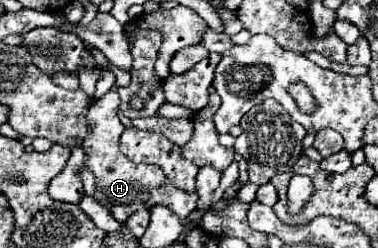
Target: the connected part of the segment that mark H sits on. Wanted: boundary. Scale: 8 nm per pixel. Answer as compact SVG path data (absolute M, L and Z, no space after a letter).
M112 89L102 99L94 101L88 109L88 115L86 115L86 119L88 119L88 137L84 139L82 149L88 157L86 167L96 177L96 195L94 195L94 199L100 205L104 205L112 213L112 217L120 223L124 223L138 209L142 209L142 207L150 209L150 207L156 207L156 205L164 205L164 207L172 209L172 213L176 213L180 219L186 219L190 215L190 211L196 209L198 193L186 193L186 191L176 188L164 177L162 169L158 166L144 163L135 164L122 155L122 151L118 147L118 141L120 141L120 135L124 131L124 125L116 115L118 107L120 107L120 97Z

